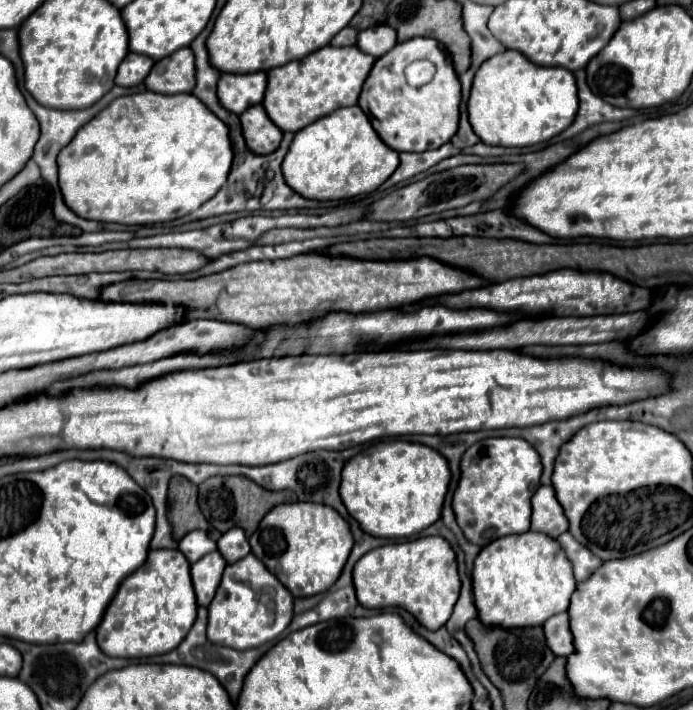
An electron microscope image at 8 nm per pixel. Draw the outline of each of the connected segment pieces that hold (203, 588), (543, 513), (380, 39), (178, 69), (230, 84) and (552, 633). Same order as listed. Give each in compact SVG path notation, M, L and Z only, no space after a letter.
M213 551L191 565L191 577L193 577L193 587L199 605L207 607L213 601L225 565L227 563L219 551Z
M543 485L531 501L533 513L531 513L531 529L549 533L549 537L559 537L569 529L569 521L553 493L553 487Z
M377 25L365 29L359 33L359 41L357 41L357 47L373 57L383 57L395 45L397 45L397 31L389 29L389 25Z
M189 47L171 53L155 61L149 77L145 79L147 89L157 93L191 93L195 85L195 57Z
M223 73L217 83L217 97L221 105L237 115L241 115L247 107L263 101L267 87L267 73Z
M567 611L565 613L559 613L559 615L553 615L549 621L545 621L543 629L545 629L545 637L547 637L547 647L555 655L569 657L575 651Z

